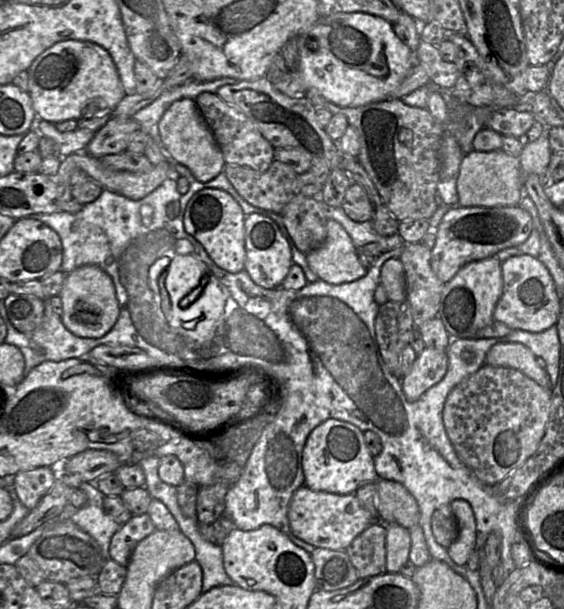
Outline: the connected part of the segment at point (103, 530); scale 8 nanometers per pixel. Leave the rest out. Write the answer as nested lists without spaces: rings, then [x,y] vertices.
[[[83,482],[79,488],[86,494],[87,504],[82,508],[75,508],[68,503],[57,521],[70,519],[80,529],[91,535],[99,544],[104,559],[108,560],[111,538],[122,525],[104,511],[105,496],[97,489],[95,482]]]

